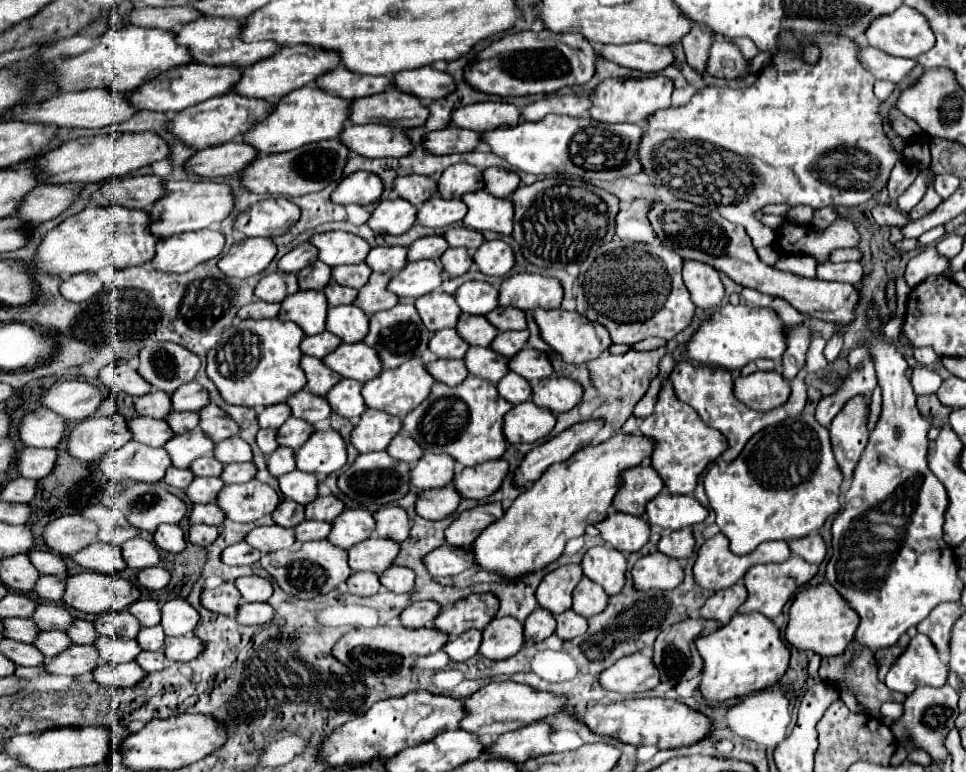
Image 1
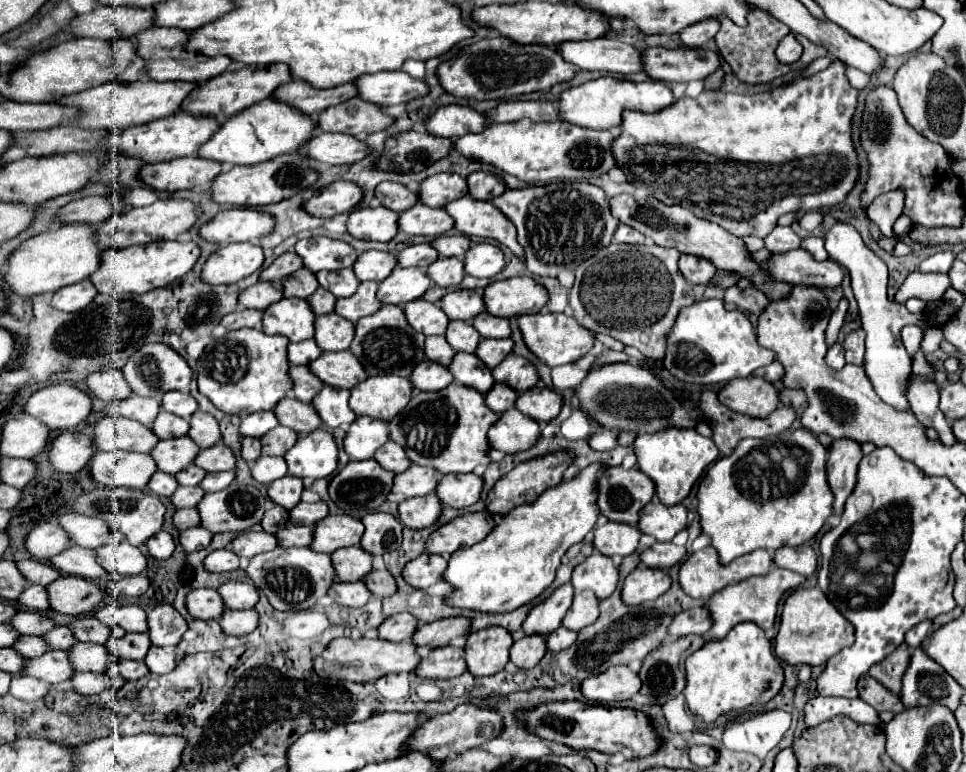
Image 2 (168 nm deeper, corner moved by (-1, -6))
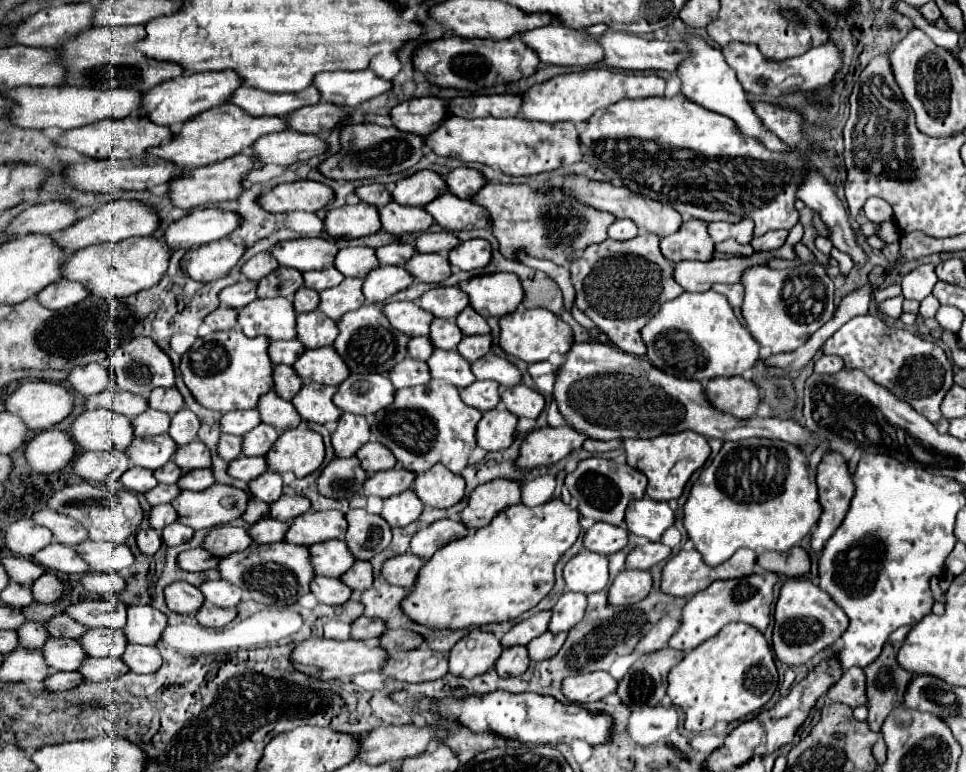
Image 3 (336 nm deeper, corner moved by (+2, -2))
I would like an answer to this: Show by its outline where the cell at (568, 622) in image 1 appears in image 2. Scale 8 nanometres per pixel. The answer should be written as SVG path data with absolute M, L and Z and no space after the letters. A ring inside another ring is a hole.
M558 627L556 631L552 631L552 635L546 635L546 649L552 653L558 653L566 647L570 647L576 641L578 633L568 631L566 627Z

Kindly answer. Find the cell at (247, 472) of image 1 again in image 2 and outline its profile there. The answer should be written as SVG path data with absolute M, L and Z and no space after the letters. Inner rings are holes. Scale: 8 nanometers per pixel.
M224 471L224 473L206 473L204 479L200 481L200 487L206 493L214 493L214 491L222 491L224 487L228 487L234 481L234 471Z

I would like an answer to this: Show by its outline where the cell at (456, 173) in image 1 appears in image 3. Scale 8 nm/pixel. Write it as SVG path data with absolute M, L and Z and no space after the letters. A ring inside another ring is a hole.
M425 169L397 181L393 189L393 199L401 205L425 207L429 201L437 199L437 195L443 195L445 191L449 191L445 187L445 179L439 173Z

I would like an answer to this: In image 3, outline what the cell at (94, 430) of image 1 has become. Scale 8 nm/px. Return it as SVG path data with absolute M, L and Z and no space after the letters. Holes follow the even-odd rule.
M57 429L41 431L25 447L27 463L39 473L61 471L73 461L75 455L77 447L73 447L73 439L69 439L69 433Z

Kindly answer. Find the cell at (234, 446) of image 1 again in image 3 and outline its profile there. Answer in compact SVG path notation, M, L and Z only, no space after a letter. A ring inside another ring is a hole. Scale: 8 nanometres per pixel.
M193 441L193 443L185 445L185 447L179 447L177 453L173 455L173 461L185 471L211 467L211 451L209 451L209 447L205 443Z

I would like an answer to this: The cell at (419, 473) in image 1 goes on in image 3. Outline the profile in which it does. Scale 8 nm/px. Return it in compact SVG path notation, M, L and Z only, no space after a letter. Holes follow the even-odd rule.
M403 467L377 471L367 479L363 487L363 495L377 495L383 499L391 495L399 495L401 491L407 491L413 487L413 479L415 479L415 473L405 471Z

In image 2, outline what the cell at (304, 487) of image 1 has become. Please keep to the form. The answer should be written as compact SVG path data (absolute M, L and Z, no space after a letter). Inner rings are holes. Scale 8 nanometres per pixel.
M284 475L284 477L280 477L268 485L268 497L280 507L292 509L300 501L302 489L304 489L302 479L292 477L292 475Z

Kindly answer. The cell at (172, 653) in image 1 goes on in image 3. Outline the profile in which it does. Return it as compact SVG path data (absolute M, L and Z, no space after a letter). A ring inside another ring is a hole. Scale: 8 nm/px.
M129 645L121 659L133 673L153 673L163 663L159 649L153 645Z

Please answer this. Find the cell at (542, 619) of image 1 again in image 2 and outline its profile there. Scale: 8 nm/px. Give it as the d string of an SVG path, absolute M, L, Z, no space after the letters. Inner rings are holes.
M540 635L522 637L520 641L514 641L514 645L510 649L510 661L518 669L536 667L544 655L546 655L546 647L544 647L544 637L540 637Z

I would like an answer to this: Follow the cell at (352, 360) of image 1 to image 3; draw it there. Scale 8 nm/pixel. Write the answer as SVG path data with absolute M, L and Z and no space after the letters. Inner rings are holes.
M333 347L307 349L295 361L293 367L303 379L333 385L333 387L337 387L351 375L349 367L345 367L345 361L337 355L337 351L333 351Z

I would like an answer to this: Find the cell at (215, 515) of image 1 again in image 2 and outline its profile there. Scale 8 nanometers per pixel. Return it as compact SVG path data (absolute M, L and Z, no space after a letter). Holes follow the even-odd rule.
M176 509L176 513L172 515L172 523L174 523L174 527L178 527L180 531L182 531L182 529L196 527L196 525L198 525L196 509Z

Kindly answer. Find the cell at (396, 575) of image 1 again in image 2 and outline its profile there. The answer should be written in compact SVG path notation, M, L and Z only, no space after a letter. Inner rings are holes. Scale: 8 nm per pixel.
M382 569L382 571L370 571L364 577L364 585L368 587L368 591L376 597L390 597L392 593L396 593L396 581L392 579L392 575Z

